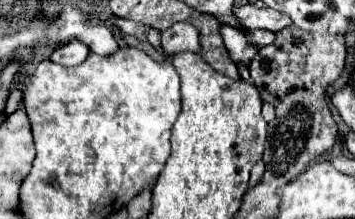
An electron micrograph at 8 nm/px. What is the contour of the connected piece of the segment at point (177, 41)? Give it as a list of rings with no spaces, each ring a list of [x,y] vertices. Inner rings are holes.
[[[174,23],[170,29],[160,31],[160,43],[162,43],[162,53],[166,57],[172,57],[182,51],[192,51],[198,53],[200,41],[198,41],[198,29],[190,23]]]

